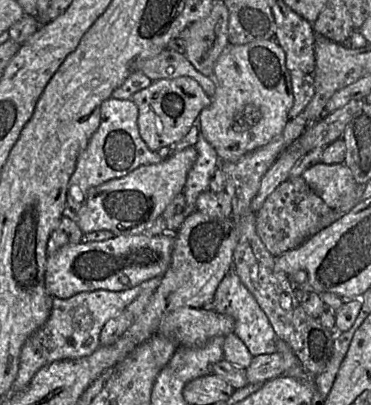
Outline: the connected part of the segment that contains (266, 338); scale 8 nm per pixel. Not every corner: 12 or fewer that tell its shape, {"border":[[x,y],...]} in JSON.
{"border":[[234,270],[213,309],[234,319],[233,333],[253,356],[277,351],[278,338]]}

